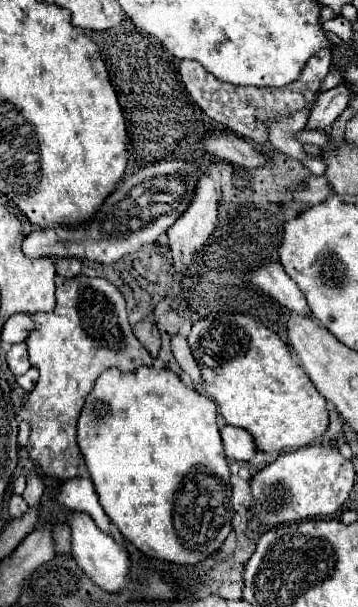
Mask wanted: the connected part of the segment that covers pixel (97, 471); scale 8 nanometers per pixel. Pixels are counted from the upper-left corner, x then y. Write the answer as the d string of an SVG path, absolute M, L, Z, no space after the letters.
M110 368L106 372L100 374L100 378L96 380L94 390L88 394L86 404L82 408L80 420L78 420L78 446L80 452L84 456L84 462L88 466L88 472L92 476L92 482L96 486L100 504L106 512L106 516L110 518L110 522L116 524L116 528L124 534L124 538L136 546L136 550L140 550L142 554L146 554L148 558L158 558L158 560L166 560L166 562L176 562L176 564L198 564L202 562L208 554L214 554L216 550L220 550L220 546L224 544L224 540L228 538L228 534L232 532L232 486L230 486L230 470L228 470L228 460L224 456L224 448L222 448L222 440L220 440L220 432L216 426L216 404L212 400L208 400L204 394L198 394L194 388L188 388L182 384L182 380L178 378L178 374L166 370L166 368L138 368L138 372L128 372L122 374L116 368Z

